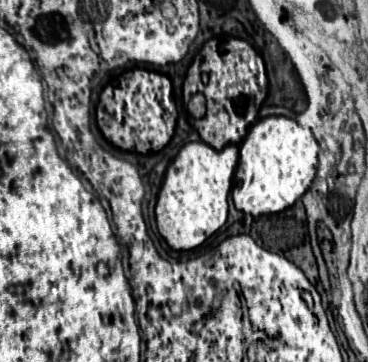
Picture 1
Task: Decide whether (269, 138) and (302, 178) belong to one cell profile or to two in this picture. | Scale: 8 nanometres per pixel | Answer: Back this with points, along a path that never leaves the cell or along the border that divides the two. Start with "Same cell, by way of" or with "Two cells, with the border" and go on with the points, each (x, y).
Same cell, by way of (279, 154), (292, 155), (305, 173)

